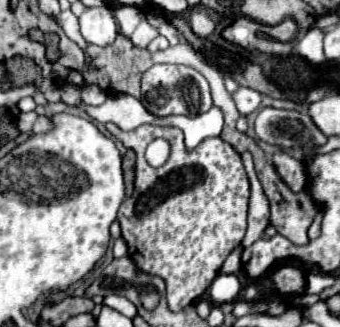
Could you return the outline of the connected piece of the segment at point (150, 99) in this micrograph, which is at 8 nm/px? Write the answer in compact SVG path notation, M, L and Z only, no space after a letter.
M155 64L153 68L149 68L141 78L141 102L153 116L197 116L213 106L207 80L197 70L181 64Z

